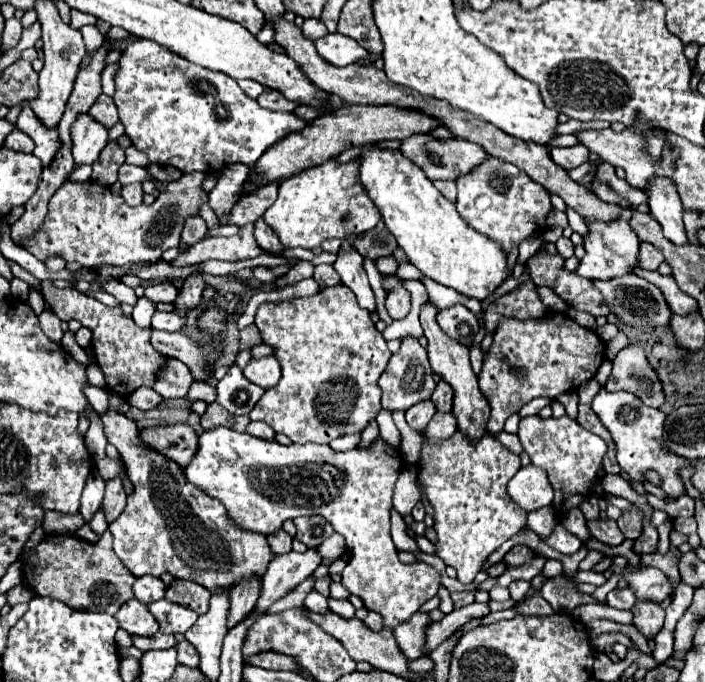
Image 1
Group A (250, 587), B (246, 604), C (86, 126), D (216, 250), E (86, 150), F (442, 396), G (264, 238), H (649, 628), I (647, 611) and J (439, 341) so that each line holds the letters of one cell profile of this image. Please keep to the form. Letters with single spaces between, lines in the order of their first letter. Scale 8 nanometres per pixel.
A B
C E
D
F
G
H I
J

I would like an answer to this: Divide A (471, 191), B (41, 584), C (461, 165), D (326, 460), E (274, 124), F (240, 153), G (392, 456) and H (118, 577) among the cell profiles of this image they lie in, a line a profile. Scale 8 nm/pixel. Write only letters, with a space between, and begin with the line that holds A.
A
B H
C
D G
E F

